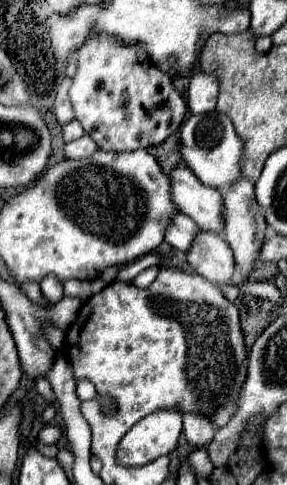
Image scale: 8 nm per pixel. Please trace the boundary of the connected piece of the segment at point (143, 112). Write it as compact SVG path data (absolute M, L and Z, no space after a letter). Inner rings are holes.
M90 37L90 41L78 49L78 73L70 87L70 101L86 135L92 137L98 149L104 151L134 151L160 145L186 117L186 103L182 95L174 89L172 81L152 65L150 55L138 47L122 45L114 37Z

